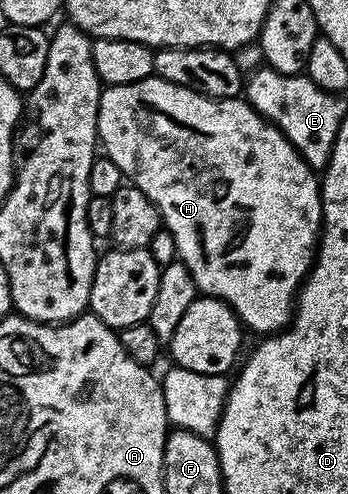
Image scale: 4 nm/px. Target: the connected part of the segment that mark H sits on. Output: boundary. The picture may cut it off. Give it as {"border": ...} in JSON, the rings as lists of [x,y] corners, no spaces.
{"border":[[[152,77],[133,81],[125,85],[104,86],[99,92],[99,143],[105,150],[106,158],[111,159],[122,169],[124,176],[153,205],[157,205],[162,226],[173,233],[173,241],[179,250],[178,258],[189,269],[195,281],[195,286],[204,296],[219,299],[226,303],[239,317],[239,322],[248,332],[260,331],[260,336],[266,337],[278,333],[290,324],[297,302],[299,288],[312,269],[315,261],[317,244],[323,225],[323,193],[316,172],[297,153],[295,146],[284,137],[279,127],[275,127],[268,119],[264,119],[250,103],[242,98],[210,99],[196,91],[173,85],[169,81]]]}

